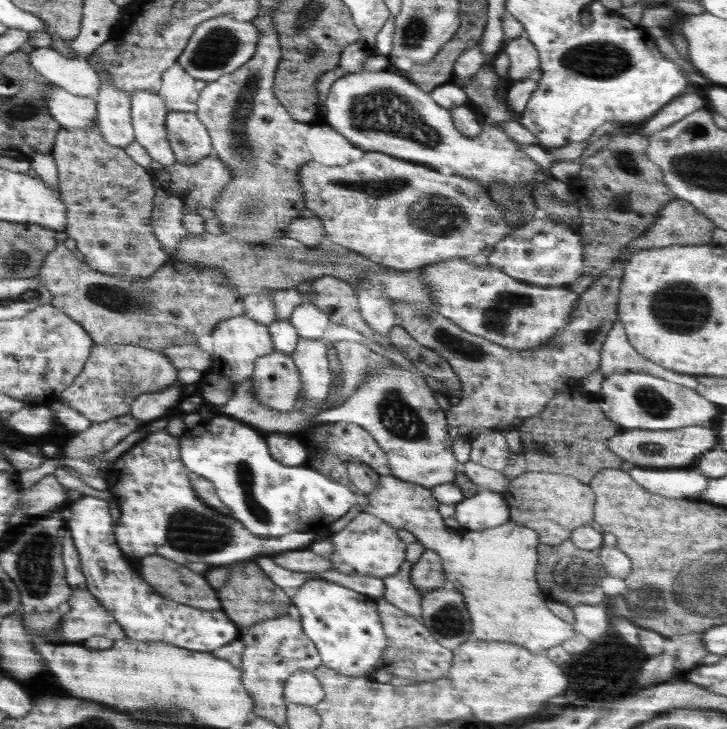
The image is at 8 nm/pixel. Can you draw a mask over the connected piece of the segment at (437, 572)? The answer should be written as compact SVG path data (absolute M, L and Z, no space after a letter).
M424 549L424 554L410 569L412 586L425 595L431 590L449 585L441 565L441 558L434 550Z

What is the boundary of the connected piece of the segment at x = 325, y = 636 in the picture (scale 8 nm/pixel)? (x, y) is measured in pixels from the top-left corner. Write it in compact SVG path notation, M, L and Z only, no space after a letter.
M319 576L304 582L293 597L293 602L301 615L304 634L314 642L320 654L322 665L335 670L339 674L350 677L371 676L378 668L379 659L382 657L388 638L384 634L378 606L370 595L360 594L351 588L336 584Z

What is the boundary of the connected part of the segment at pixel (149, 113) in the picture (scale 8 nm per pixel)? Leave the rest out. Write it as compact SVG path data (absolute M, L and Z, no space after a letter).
M134 92L131 95L131 122L134 138L162 167L175 164L174 152L166 138L167 108L154 92Z

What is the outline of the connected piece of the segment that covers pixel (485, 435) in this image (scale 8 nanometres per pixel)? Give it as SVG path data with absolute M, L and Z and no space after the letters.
M500 430L482 431L471 440L469 460L494 471L504 472L509 454L509 445Z

